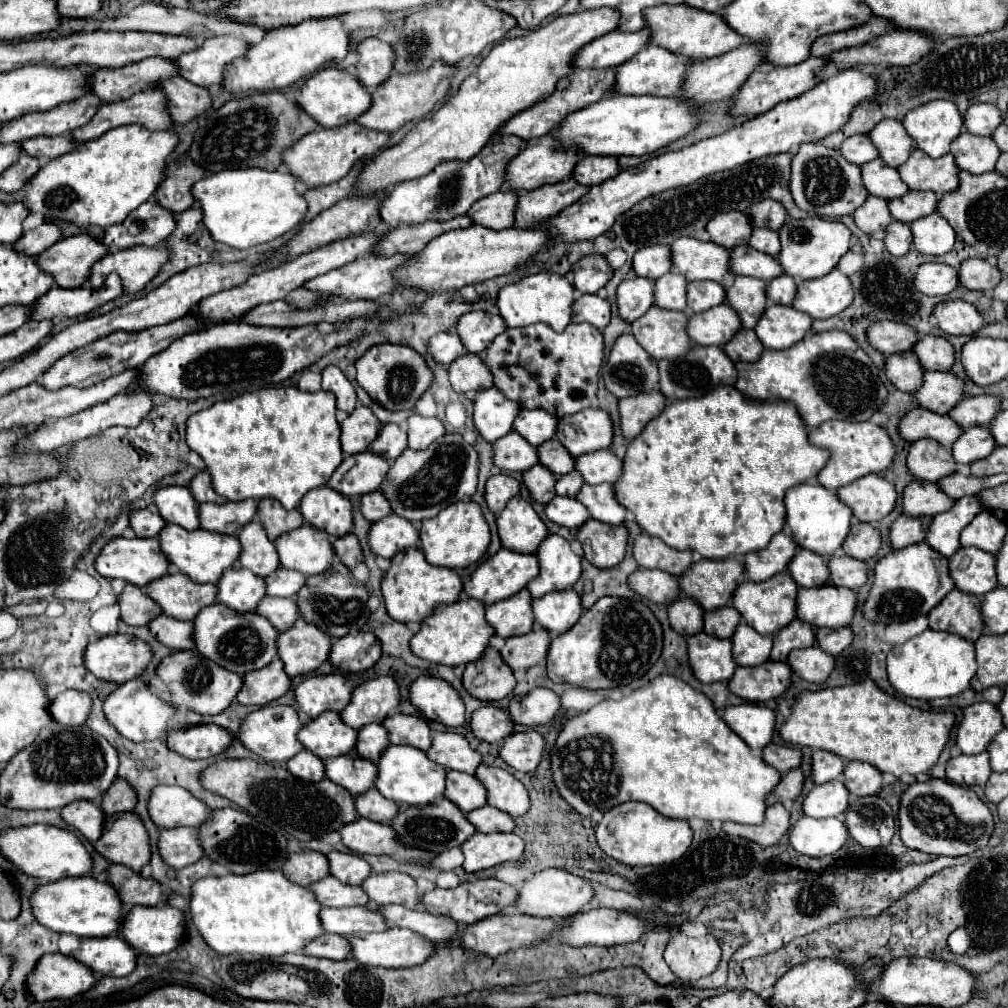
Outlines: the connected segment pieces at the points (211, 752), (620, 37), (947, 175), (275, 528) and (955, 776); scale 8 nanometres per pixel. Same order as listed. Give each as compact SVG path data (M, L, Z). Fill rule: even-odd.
M194 725L170 731L166 745L190 759L208 759L220 755L232 741L226 729L218 725Z
M642 29L636 33L622 33L612 31L606 37L598 37L592 43L582 49L574 65L576 67L590 67L590 69L606 69L606 67L618 67L626 63L630 57L634 57L642 47L650 45L650 29Z
M914 149L908 161L898 167L898 173L900 179L914 191L934 191L944 195L958 187L958 167L950 153L932 159L920 149Z
M262 499L258 503L258 519L266 529L266 535L274 541L278 535L292 531L304 523L298 509L286 511L276 499Z
M988 753L958 755L946 763L946 779L962 787L984 787L990 773L992 769L988 763Z

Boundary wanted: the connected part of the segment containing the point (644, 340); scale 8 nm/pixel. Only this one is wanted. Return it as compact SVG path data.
M652 307L632 323L632 335L656 361L682 357L692 345L686 335L686 321L686 313Z

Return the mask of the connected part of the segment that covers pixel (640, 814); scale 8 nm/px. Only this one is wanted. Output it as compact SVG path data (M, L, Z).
M628 801L604 813L604 819L596 829L596 839L606 855L630 867L666 865L680 859L686 853L686 849L692 843L692 831L688 821L668 819L660 813L654 813L654 809L646 803Z

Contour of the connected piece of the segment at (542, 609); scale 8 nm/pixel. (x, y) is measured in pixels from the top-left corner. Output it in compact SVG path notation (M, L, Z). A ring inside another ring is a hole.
M554 591L546 597L532 601L534 609L534 623L548 633L562 635L566 633L580 617L580 597L576 591Z

